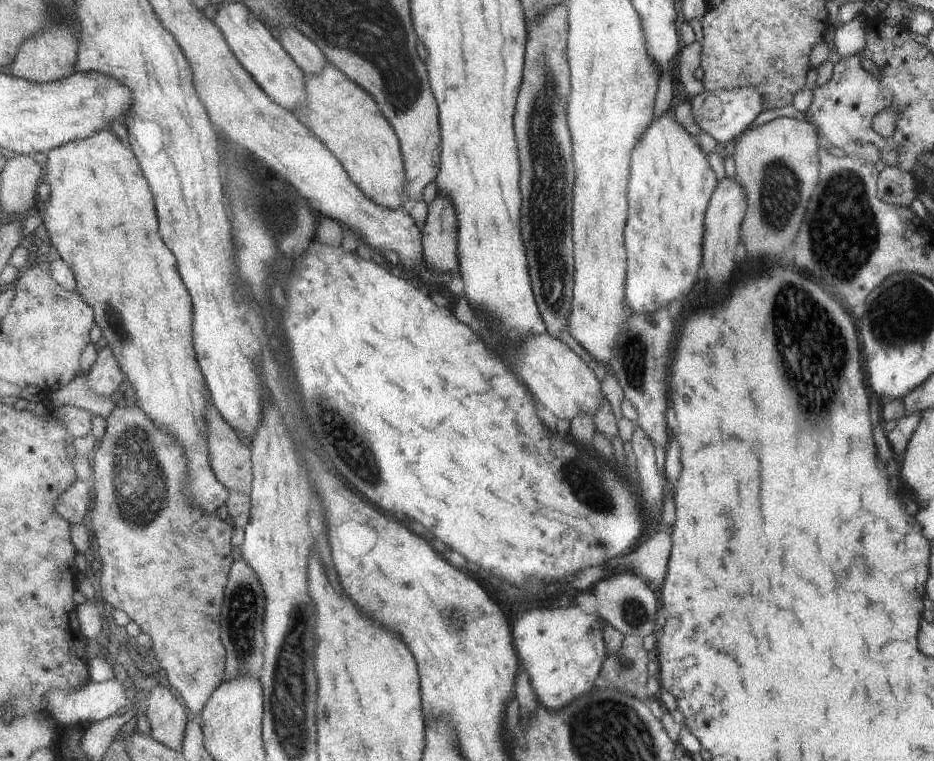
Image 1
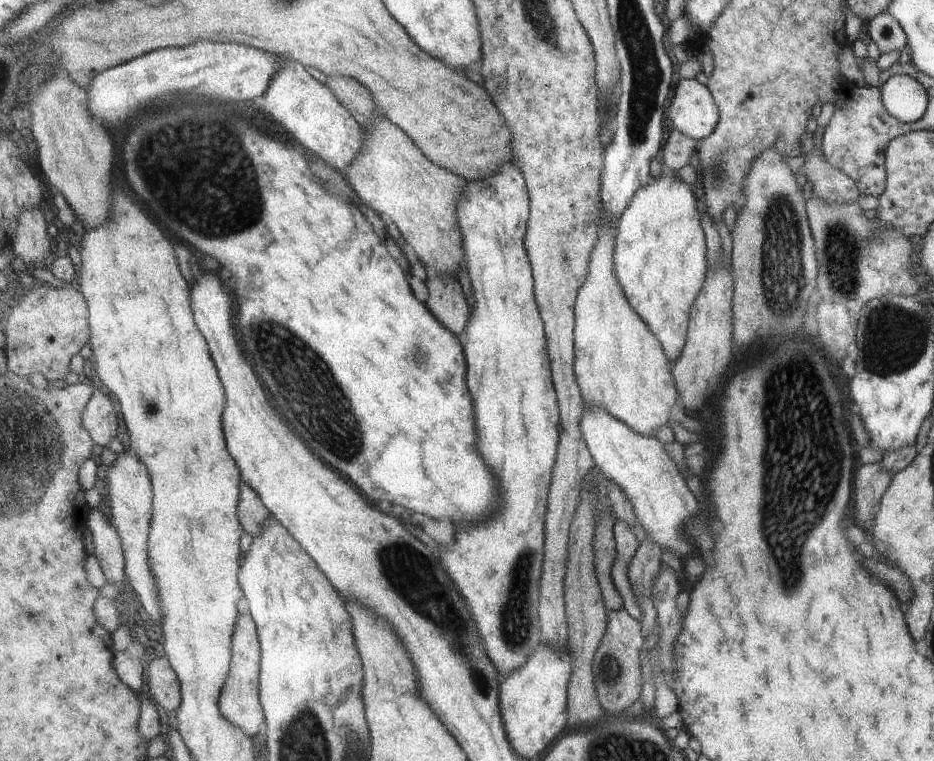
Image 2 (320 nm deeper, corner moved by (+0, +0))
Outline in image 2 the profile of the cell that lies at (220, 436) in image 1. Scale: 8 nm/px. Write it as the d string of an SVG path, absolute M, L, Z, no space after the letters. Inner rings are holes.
M243 482L240 490L239 518L245 532L251 537L259 537L270 517L270 510L264 505L260 494Z

